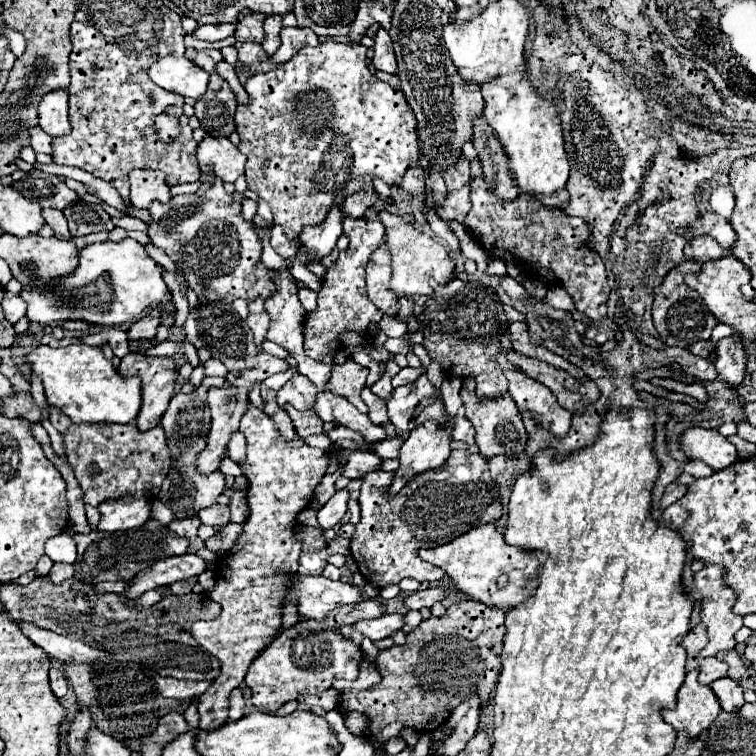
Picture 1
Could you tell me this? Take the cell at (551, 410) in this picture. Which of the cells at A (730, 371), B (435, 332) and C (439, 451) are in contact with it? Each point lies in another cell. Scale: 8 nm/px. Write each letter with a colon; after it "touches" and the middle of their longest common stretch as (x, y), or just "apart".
A: apart
B: touches (508, 379)
C: apart

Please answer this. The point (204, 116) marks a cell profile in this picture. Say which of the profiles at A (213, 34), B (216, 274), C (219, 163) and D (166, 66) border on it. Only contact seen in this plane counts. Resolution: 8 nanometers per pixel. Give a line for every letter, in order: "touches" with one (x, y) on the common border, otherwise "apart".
A: apart
B: apart
C: touches (218, 135)
D: touches (206, 87)

